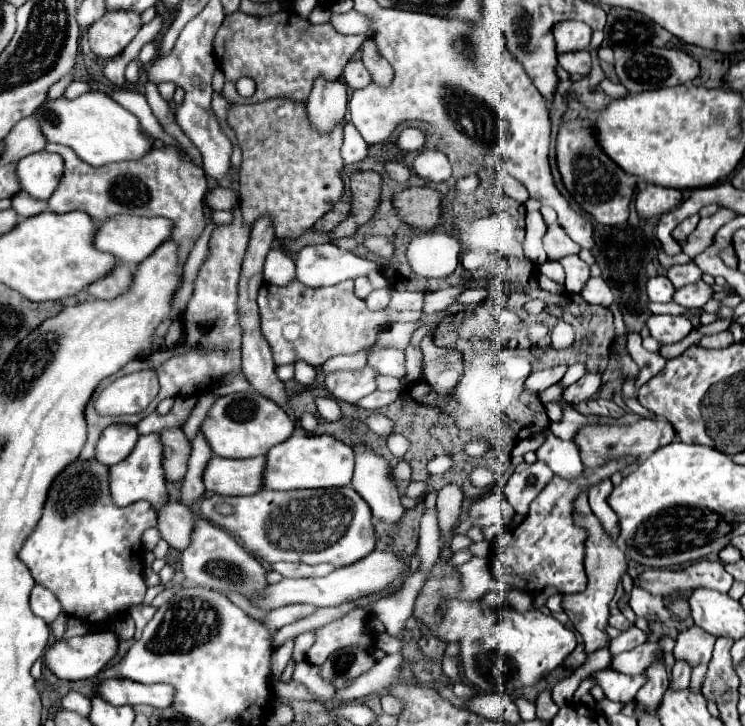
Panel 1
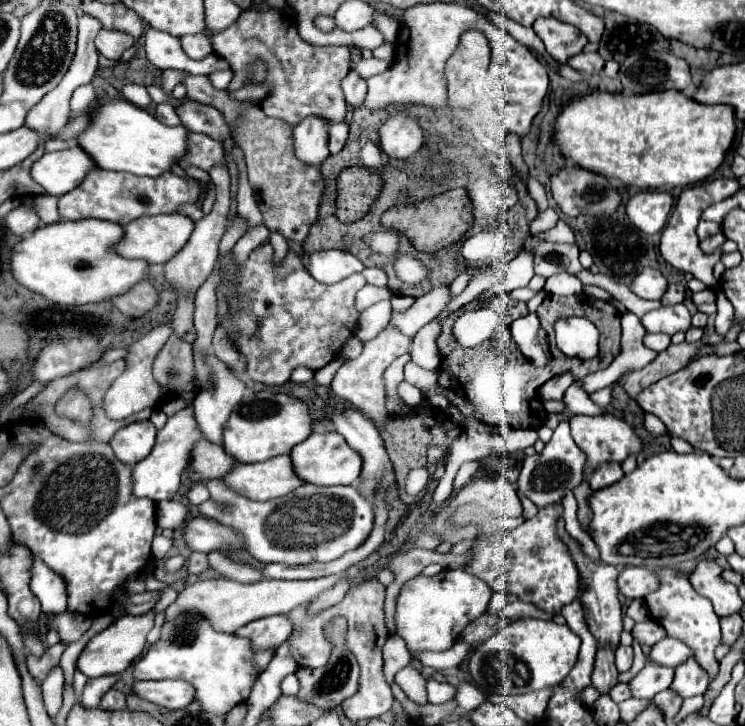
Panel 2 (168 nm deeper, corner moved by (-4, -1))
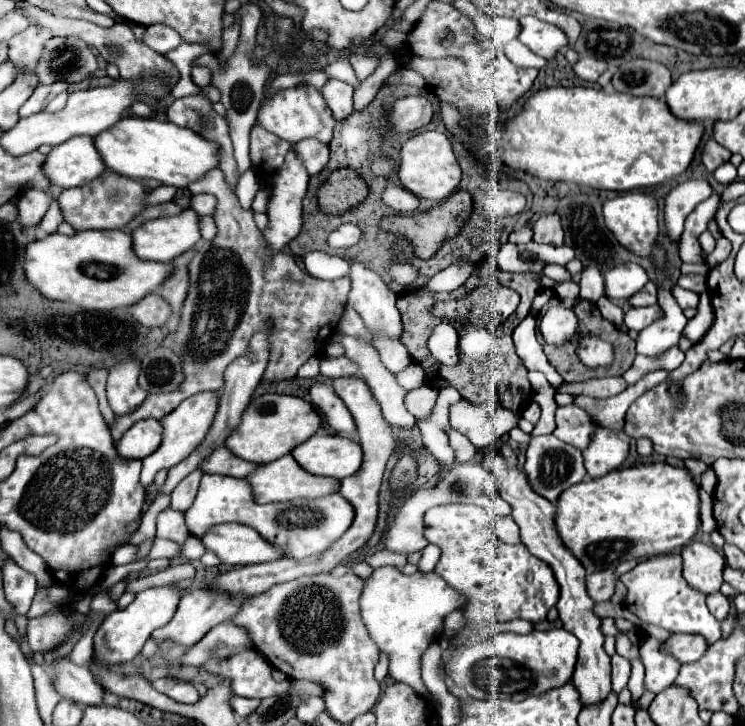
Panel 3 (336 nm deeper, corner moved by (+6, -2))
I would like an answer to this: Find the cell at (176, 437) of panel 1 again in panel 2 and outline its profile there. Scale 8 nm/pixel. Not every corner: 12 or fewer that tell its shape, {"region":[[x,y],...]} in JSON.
{"region":[[194,444],[192,482],[222,478],[236,460],[220,444]]}

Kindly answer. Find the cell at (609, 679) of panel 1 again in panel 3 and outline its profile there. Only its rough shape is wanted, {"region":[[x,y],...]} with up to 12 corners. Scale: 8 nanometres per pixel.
{"region":[[648,637],[640,645],[646,689],[670,687],[680,663]]}

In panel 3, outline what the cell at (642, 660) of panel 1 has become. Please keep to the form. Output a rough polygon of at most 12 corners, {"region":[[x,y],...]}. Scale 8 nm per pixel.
{"region":[[678,633],[664,643],[680,663],[704,657],[708,643],[698,633]]}

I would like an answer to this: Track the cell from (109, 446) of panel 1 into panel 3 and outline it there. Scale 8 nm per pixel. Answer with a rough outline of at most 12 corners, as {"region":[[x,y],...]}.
{"region":[[158,419],[134,423],[116,449],[144,459],[162,443]]}

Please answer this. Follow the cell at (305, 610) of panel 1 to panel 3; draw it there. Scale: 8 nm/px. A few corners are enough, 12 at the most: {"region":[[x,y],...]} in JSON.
{"region":[[222,623],[184,653],[200,667],[208,657],[230,657],[250,647],[242,627]]}

